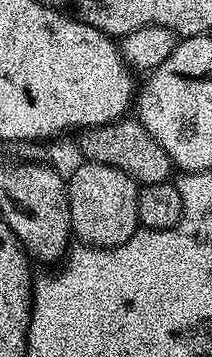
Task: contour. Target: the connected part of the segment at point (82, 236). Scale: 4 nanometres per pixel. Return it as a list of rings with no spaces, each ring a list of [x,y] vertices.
[[[82,162],[82,165],[68,176],[70,209],[72,210],[73,235],[83,245],[91,248],[115,248],[139,231],[138,201],[139,184],[128,174],[112,166]]]

